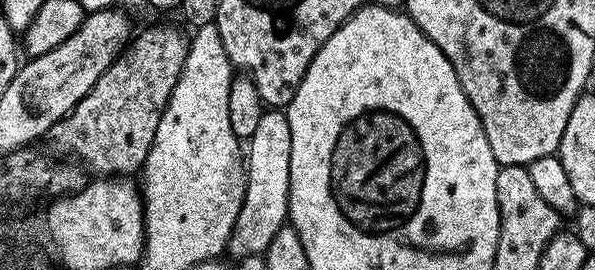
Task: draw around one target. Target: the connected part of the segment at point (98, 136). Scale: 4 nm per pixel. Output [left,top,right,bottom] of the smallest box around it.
[46,27,189,177]

